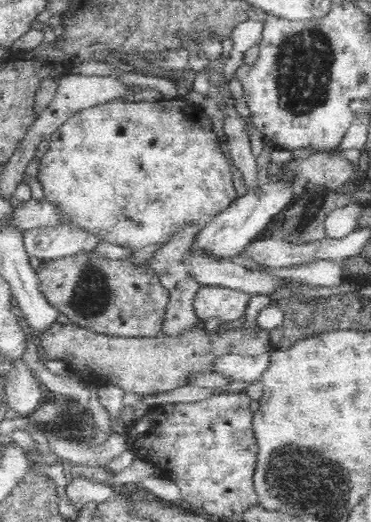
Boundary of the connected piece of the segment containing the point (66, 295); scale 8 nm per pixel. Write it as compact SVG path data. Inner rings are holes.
M94 252L43 262L38 270L40 290L48 302L65 314L71 323L99 334L127 338L154 338L160 334L169 303L170 292L160 284L159 277L143 266L132 266L127 260L106 260Z

